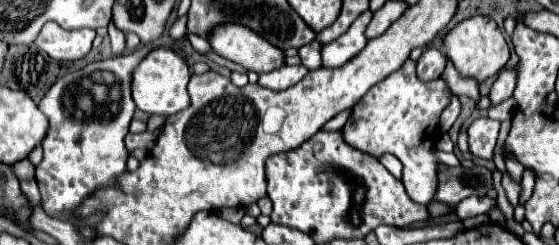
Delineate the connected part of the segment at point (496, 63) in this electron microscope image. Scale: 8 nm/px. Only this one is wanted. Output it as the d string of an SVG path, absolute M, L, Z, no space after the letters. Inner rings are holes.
M489 16L465 18L463 22L453 26L451 30L447 30L447 34L443 38L443 46L445 46L445 52L447 52L449 60L453 62L453 66L461 74L473 76L479 82L485 80L485 78L495 76L509 60L509 46L505 42L505 36L497 28L495 20L489 18Z

